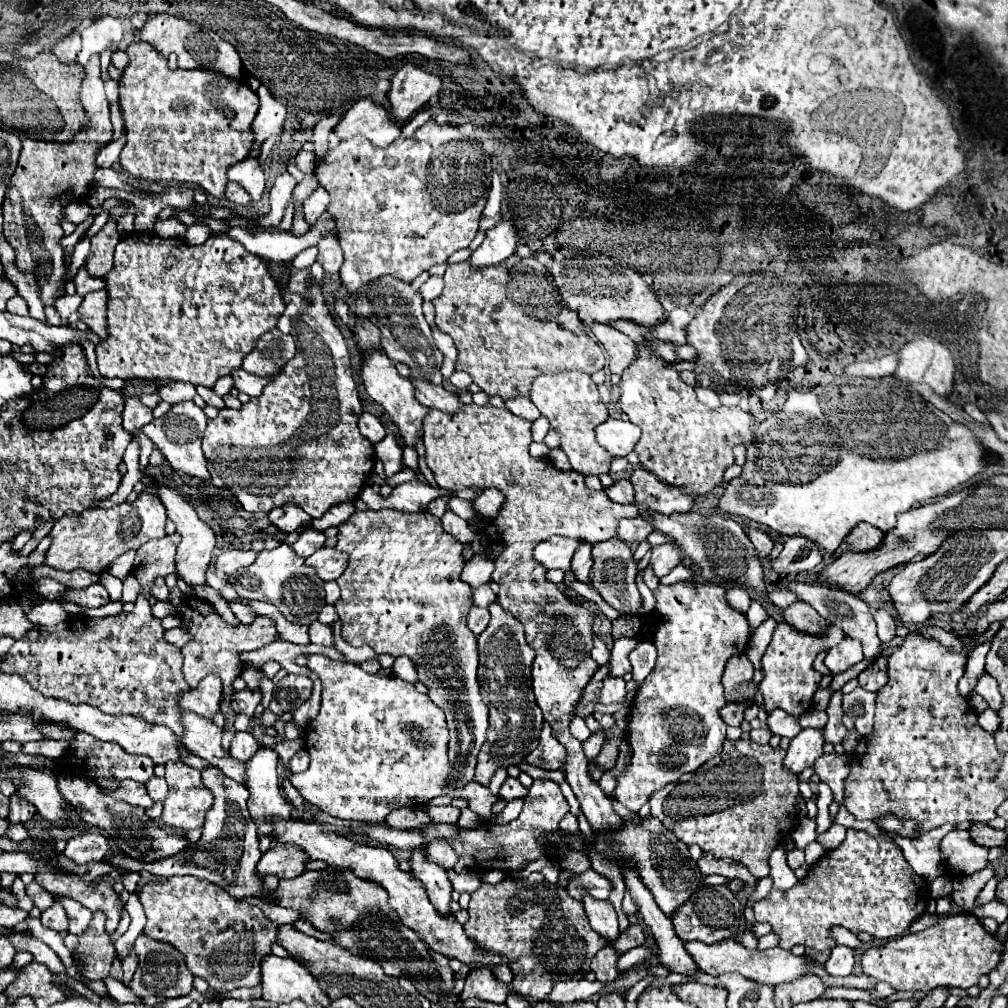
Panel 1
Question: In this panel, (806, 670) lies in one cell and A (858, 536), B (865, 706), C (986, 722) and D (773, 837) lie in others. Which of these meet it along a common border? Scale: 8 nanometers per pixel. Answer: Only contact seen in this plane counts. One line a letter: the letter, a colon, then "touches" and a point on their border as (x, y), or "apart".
A: apart
B: apart
C: apart
D: apart

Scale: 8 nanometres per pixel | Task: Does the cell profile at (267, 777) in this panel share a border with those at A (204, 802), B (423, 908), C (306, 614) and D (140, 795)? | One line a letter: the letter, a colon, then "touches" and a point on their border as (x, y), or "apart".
A: apart
B: touches (274, 825)
C: apart
D: apart

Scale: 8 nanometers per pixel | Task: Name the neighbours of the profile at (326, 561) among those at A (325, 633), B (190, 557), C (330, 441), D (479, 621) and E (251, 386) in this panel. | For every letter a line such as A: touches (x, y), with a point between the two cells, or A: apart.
A: apart
B: apart
C: apart
D: apart
E: apart

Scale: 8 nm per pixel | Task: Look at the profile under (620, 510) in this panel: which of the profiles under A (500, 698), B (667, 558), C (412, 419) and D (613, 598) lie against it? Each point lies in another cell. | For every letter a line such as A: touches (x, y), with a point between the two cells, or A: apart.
A: touches (533, 658)
B: apart
C: touches (424, 419)
D: touches (604, 540)

